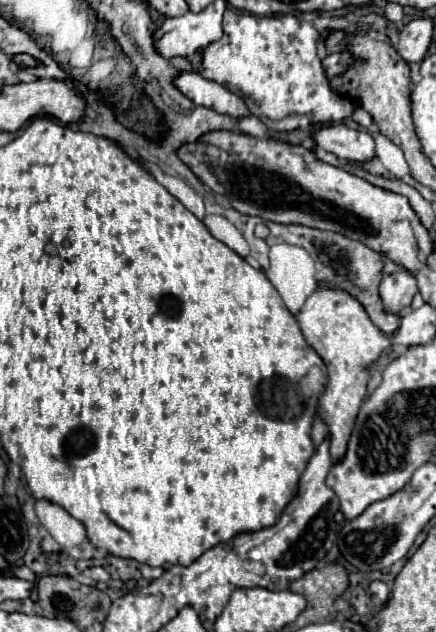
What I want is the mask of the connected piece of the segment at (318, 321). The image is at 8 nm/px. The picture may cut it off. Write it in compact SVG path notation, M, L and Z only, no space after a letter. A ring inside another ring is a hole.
M319 286L315 294L311 294L303 306L303 310L297 314L299 328L307 340L307 344L321 356L321 360L327 366L327 388L323 396L319 398L317 416L327 424L329 428L329 450L333 464L341 462L347 452L347 442L357 418L357 412L367 396L367 372L365 368L381 356L385 348L391 346L389 338L383 336L373 322L367 318L363 306L355 302L349 294L343 294L343 290L331 290L325 286Z

